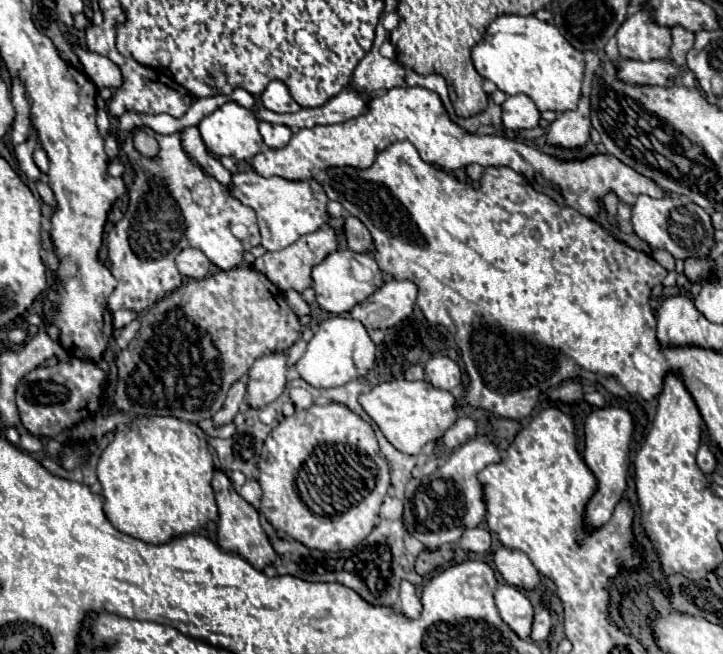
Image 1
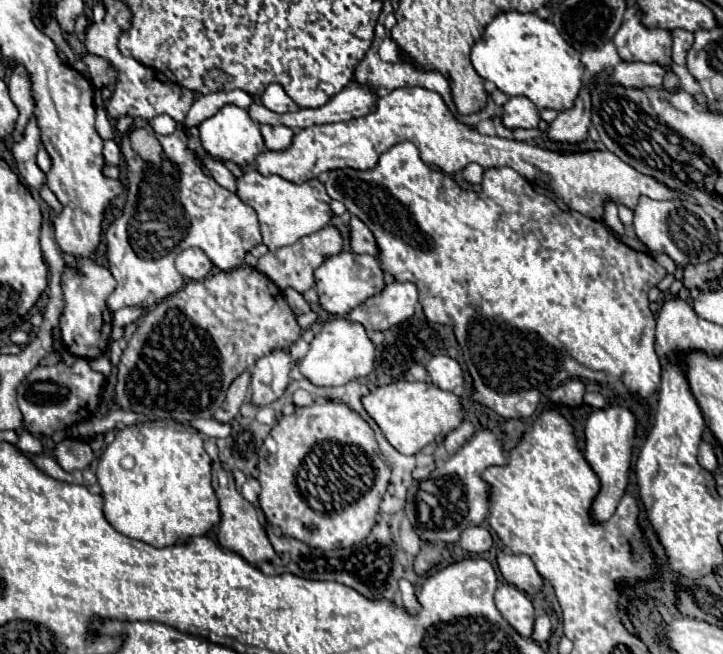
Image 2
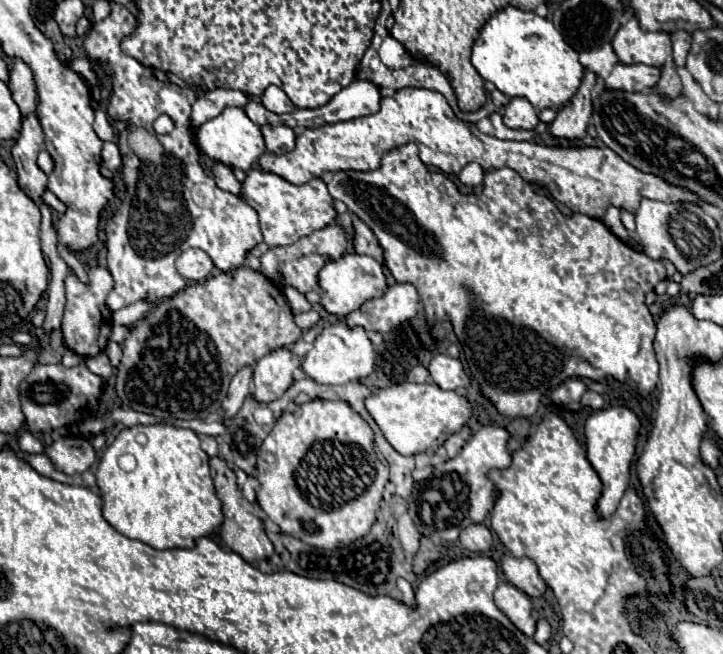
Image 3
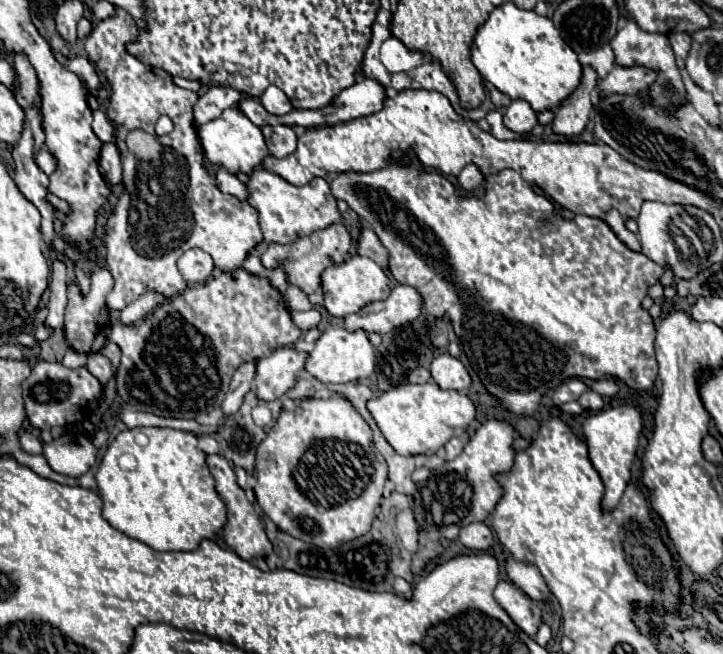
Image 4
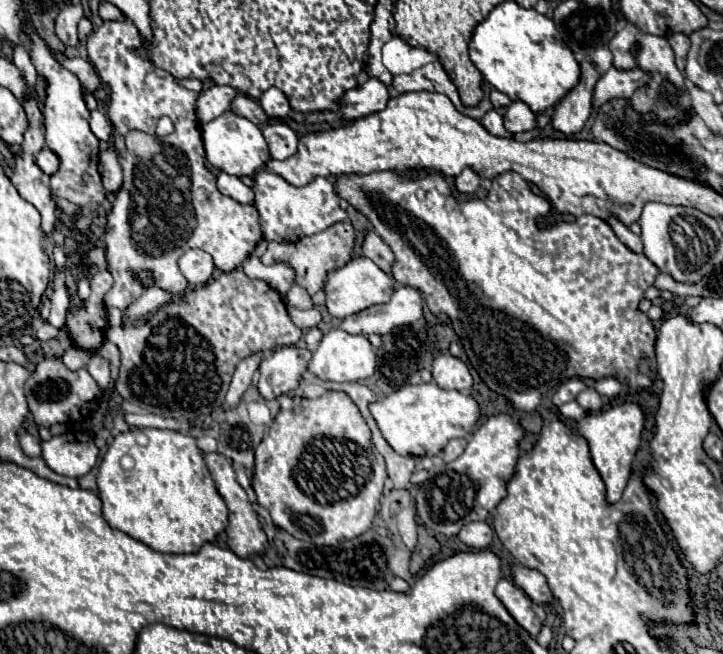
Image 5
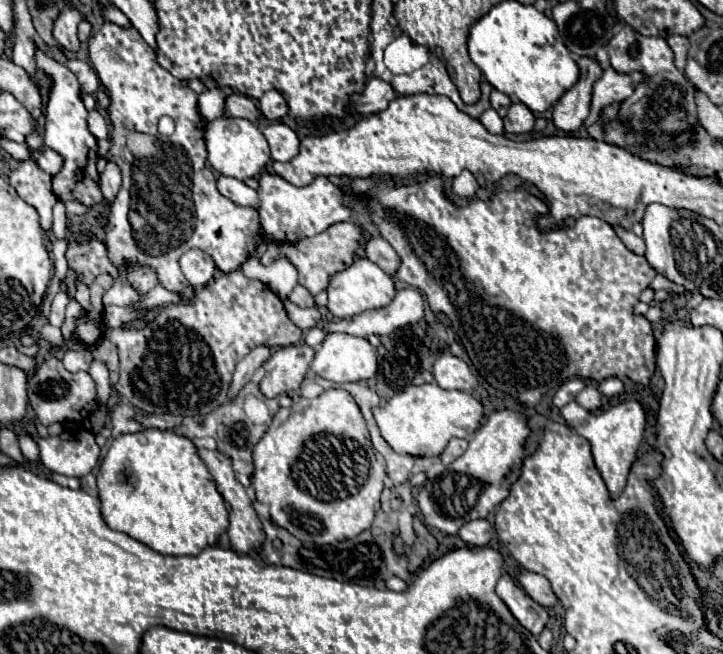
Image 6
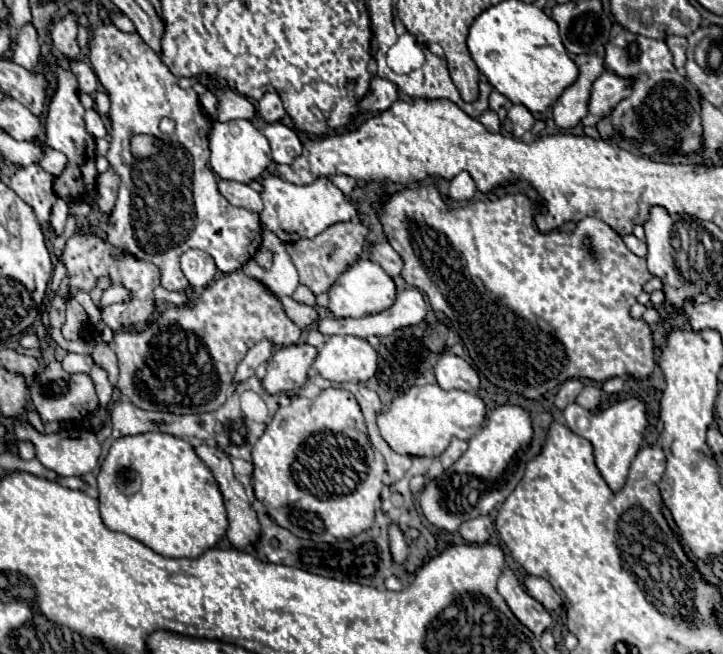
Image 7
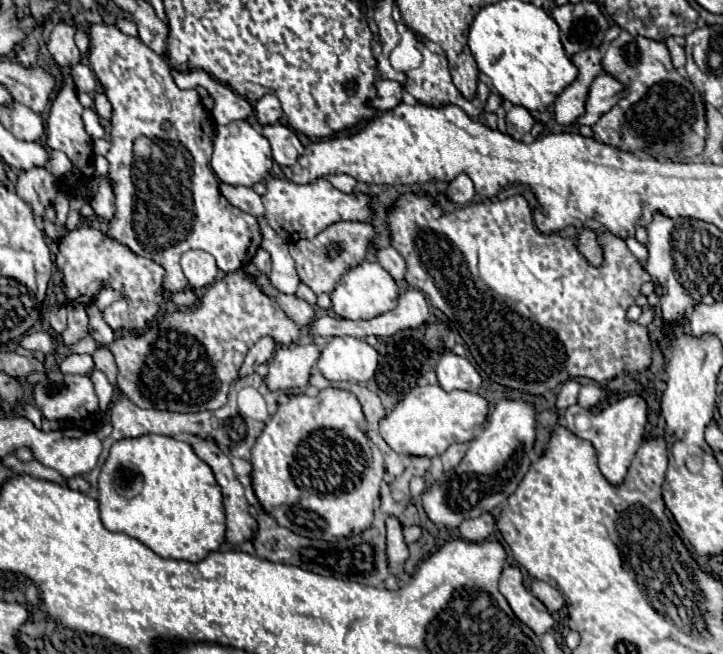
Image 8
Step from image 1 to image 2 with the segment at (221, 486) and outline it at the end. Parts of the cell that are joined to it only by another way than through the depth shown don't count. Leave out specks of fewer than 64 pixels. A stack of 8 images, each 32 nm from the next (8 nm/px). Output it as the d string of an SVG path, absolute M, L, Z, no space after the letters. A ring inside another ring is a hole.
M220 462L212 464L212 486L214 486L216 498L218 498L218 506L220 506L220 524L218 524L218 542L220 542L220 546L240 554L246 562L250 562L256 568L260 568L262 562L272 562L274 548L270 544L264 528L260 530L256 508L248 500L242 498L242 494L236 490L232 474Z

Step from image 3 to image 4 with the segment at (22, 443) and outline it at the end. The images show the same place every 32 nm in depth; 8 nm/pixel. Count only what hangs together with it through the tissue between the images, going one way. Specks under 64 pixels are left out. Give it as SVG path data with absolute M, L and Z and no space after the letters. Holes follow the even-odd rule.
M22 432L20 434L20 446L24 452L28 454L42 454L42 440L36 438L34 434L30 432Z

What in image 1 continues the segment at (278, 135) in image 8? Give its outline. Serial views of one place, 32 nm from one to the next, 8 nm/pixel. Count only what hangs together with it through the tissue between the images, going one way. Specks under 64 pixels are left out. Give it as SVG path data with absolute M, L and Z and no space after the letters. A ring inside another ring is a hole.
M260 122L258 128L260 128L264 142L270 148L284 148L292 138L292 130L284 124L264 124L264 122Z

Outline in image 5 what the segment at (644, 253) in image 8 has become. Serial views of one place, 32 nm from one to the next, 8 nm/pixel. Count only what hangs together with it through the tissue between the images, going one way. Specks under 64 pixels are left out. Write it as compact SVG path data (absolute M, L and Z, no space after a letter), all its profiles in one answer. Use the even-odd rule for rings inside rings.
M612 216L612 220L608 220L608 224L610 224L610 228L616 232L616 236L632 250L632 252L642 252L642 240L636 236L636 234L632 234L624 224L620 224L620 220L616 220L616 216Z

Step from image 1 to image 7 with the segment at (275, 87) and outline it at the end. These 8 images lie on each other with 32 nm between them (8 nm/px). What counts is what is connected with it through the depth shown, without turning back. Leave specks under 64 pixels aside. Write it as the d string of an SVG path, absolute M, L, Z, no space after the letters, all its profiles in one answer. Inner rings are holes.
M266 92L258 100L258 114L266 122L278 122L278 120L282 120L284 114L286 114L286 110L284 110L284 104L282 104L280 96L276 92Z

